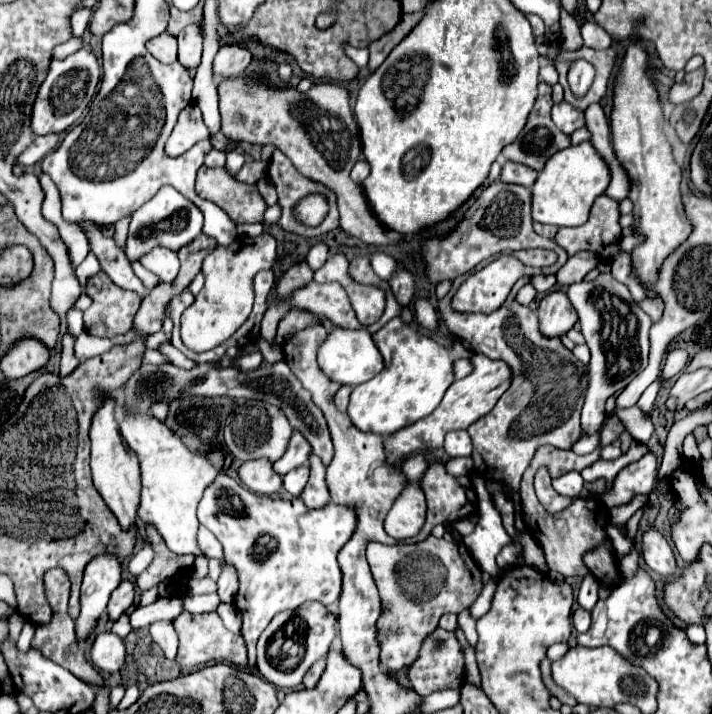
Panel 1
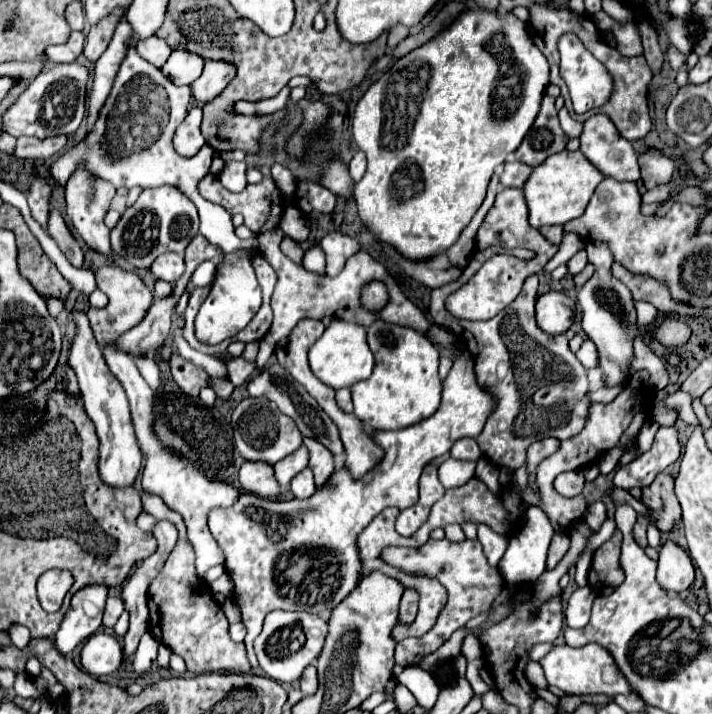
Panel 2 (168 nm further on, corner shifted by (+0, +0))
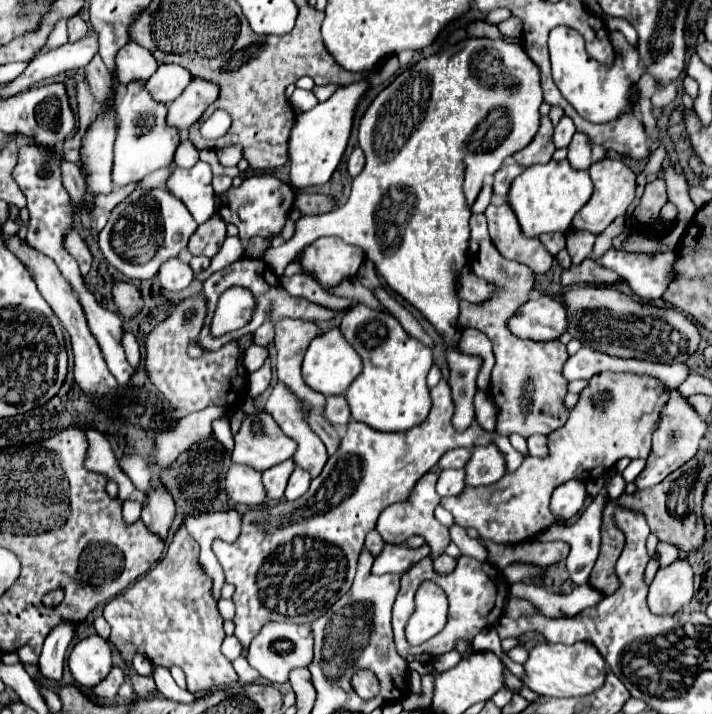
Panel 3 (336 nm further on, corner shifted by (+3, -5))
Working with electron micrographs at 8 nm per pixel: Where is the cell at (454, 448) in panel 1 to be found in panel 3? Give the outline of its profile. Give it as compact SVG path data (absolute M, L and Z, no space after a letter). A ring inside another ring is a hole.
M453 448L443 454L443 458L439 460L439 466L441 468L463 468L463 466L467 466L469 458L471 458L469 448Z

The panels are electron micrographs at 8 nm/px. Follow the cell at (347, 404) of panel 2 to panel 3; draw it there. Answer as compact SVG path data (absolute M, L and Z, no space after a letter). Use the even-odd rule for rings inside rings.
M329 396L327 404L325 404L325 410L323 410L323 416L331 424L347 426L347 422L351 420L351 414L349 414L349 406L347 406L345 396Z

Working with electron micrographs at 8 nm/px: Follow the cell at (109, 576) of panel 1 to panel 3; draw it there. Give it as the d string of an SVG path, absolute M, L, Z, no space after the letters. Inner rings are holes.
M61 622L57 628L53 628L43 644L41 656L39 656L39 670L45 678L59 682L63 674L63 662L67 648L75 636L77 624L75 622Z

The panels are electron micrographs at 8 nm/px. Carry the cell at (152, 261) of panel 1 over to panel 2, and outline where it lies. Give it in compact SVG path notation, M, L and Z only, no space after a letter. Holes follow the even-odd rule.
M164 253L162 257L158 257L158 261L154 261L152 269L150 269L158 279L162 281L178 281L184 273L184 257L178 253Z

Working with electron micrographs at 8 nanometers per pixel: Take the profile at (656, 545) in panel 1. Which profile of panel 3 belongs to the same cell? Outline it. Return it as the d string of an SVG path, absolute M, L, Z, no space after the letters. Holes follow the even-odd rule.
M677 558L671 566L661 566L649 586L647 604L653 614L675 614L693 598L693 570L685 558Z

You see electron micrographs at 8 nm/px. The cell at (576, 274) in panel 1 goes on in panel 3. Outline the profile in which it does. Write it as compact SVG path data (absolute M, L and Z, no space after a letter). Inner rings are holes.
M583 230L567 232L567 250L573 260L573 266L579 266L579 262L583 262L585 258L591 258L593 242L595 242L595 236L589 232L583 232Z

